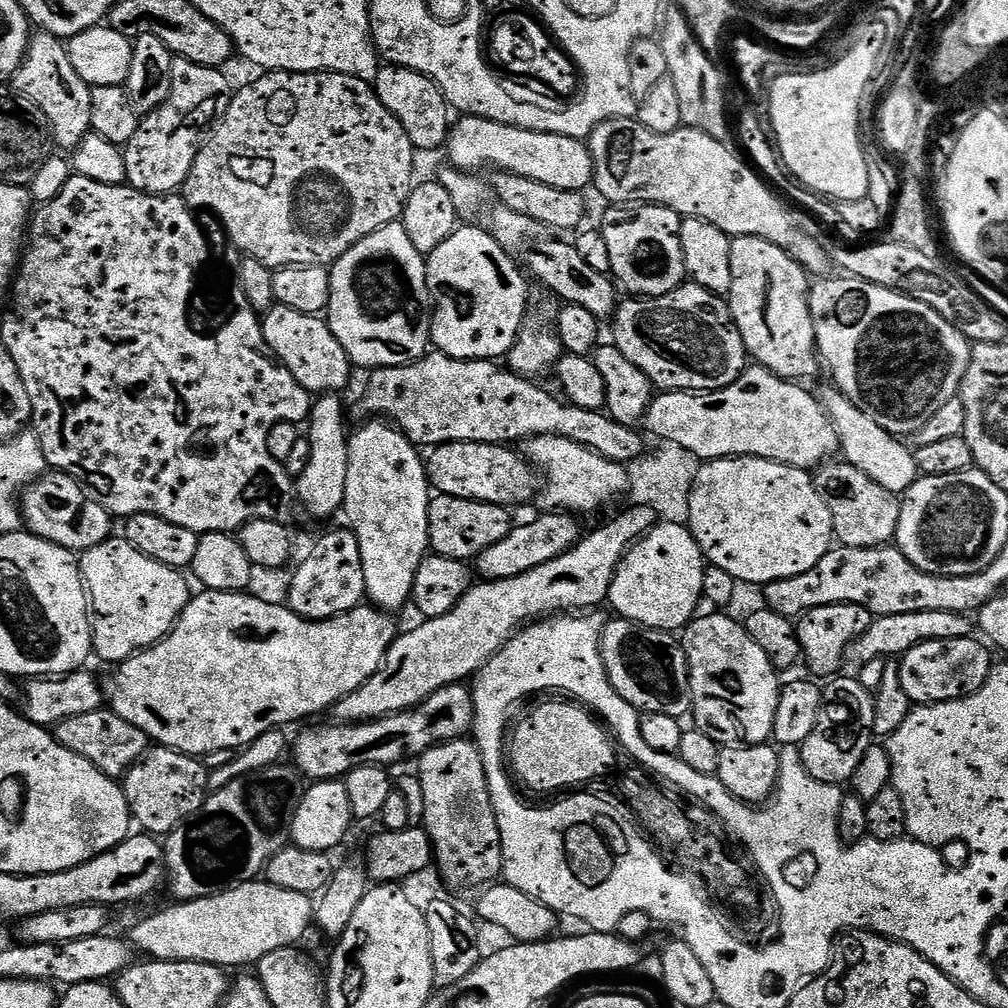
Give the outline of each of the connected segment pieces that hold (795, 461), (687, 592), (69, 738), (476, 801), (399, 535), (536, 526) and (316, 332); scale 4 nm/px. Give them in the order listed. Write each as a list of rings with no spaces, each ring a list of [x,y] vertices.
[[[748,366],[730,386],[716,392],[661,391],[648,407],[648,415],[642,424],[660,439],[658,441],[684,447],[701,462],[730,456],[757,456],[791,468],[815,470],[840,452],[840,439],[823,403],[817,397],[815,400],[802,385],[774,375],[768,368]]]
[[[657,523],[648,533],[640,537],[629,548],[628,553],[620,559],[616,571],[612,573],[612,585],[608,591],[607,603],[617,617],[633,620],[635,624],[641,624],[647,628],[657,628],[663,632],[679,633],[688,627],[697,615],[696,607],[702,604],[704,591],[702,590],[702,578],[706,561],[698,542],[692,536],[687,526],[682,524]]]
[[[101,710],[90,714],[78,714],[78,718],[66,718],[55,725],[56,741],[66,750],[86,758],[103,776],[123,777],[149,751],[150,741],[145,732],[138,730],[134,722],[126,722],[118,713]]]
[[[448,740],[418,757],[422,798],[426,802],[422,827],[432,839],[435,867],[440,867],[441,878],[452,884],[464,884],[467,880],[492,882],[504,871],[500,831],[488,793],[486,756],[470,741]]]
[[[376,418],[368,423],[372,424],[362,425],[348,437],[346,498],[342,516],[349,520],[350,531],[358,538],[358,546],[362,550],[362,574],[367,599],[377,609],[396,614],[404,603],[407,605],[411,601],[414,574],[418,574],[418,566],[430,552],[428,507],[432,505],[434,496],[428,483],[426,460],[416,453],[419,452],[417,445],[407,440],[399,428],[383,419]]]
[[[548,510],[537,520],[529,524],[517,523],[502,538],[502,542],[494,542],[490,550],[482,550],[482,554],[474,561],[474,572],[481,581],[505,580],[506,578],[518,578],[518,574],[526,574],[538,566],[548,564],[554,558],[570,551],[582,538],[580,524],[575,515],[563,510]]]
[[[273,306],[263,313],[262,323],[270,350],[309,394],[336,394],[341,391],[339,388],[347,386],[354,365],[346,350],[342,350],[342,342],[328,329],[327,319]]]

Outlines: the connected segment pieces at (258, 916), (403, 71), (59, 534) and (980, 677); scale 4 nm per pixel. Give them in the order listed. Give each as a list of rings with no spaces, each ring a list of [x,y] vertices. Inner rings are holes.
[[[267,882],[243,884],[222,894],[169,905],[169,908],[133,926],[130,944],[137,953],[145,952],[145,957],[154,960],[193,960],[216,964],[225,970],[240,968],[243,964],[256,966],[260,959],[274,950],[299,945],[308,927],[311,929],[314,924],[311,895]]]
[[[384,66],[376,75],[374,87],[382,106],[386,106],[386,110],[390,110],[390,114],[394,114],[398,122],[402,122],[402,130],[406,130],[417,153],[432,152],[435,148],[443,149],[447,145],[450,105],[448,99],[444,97],[444,91],[428,76],[409,68]]]
[[[51,471],[28,485],[20,496],[21,515],[27,531],[33,536],[54,542],[55,545],[79,554],[111,537],[113,517],[98,506],[87,491],[65,472]]]
[[[972,636],[931,640],[914,646],[914,650],[899,657],[902,690],[906,690],[913,705],[961,700],[962,697],[974,694],[983,686],[986,678],[992,673],[994,659],[992,660],[991,654],[987,652],[989,649],[979,639],[977,640]]]

